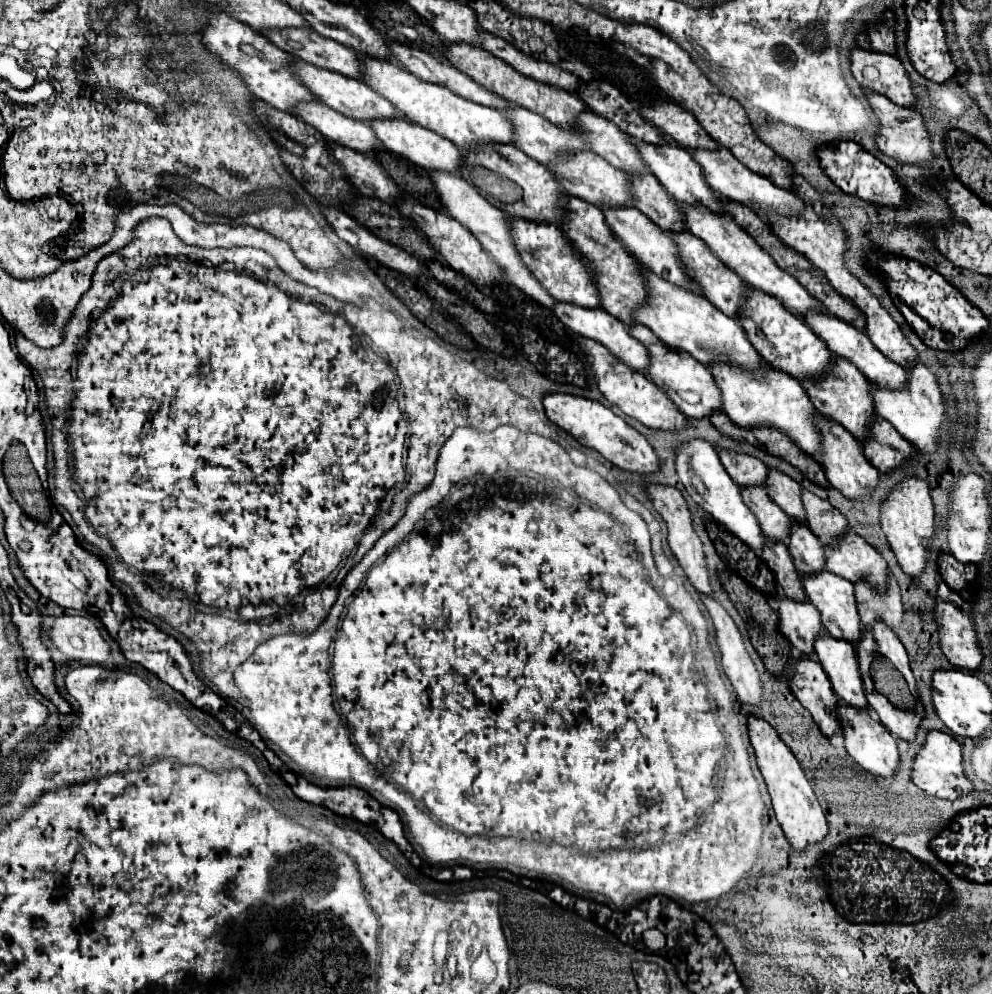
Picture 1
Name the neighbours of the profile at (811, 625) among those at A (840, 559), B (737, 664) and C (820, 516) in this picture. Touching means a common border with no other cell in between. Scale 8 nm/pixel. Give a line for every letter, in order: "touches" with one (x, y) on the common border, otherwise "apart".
A: apart
B: apart
C: apart

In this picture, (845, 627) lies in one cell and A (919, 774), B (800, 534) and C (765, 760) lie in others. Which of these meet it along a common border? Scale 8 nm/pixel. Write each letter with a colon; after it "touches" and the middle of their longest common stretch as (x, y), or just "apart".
A: apart
B: touches (812, 574)
C: apart

